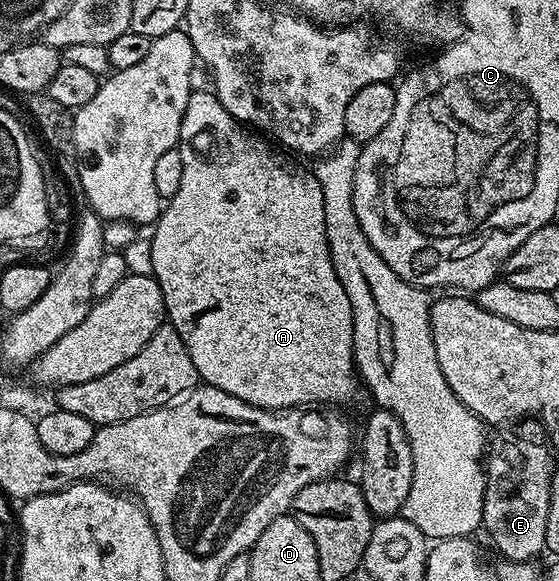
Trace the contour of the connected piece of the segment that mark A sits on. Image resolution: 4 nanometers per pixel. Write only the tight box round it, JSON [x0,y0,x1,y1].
[149,89,361,409]

